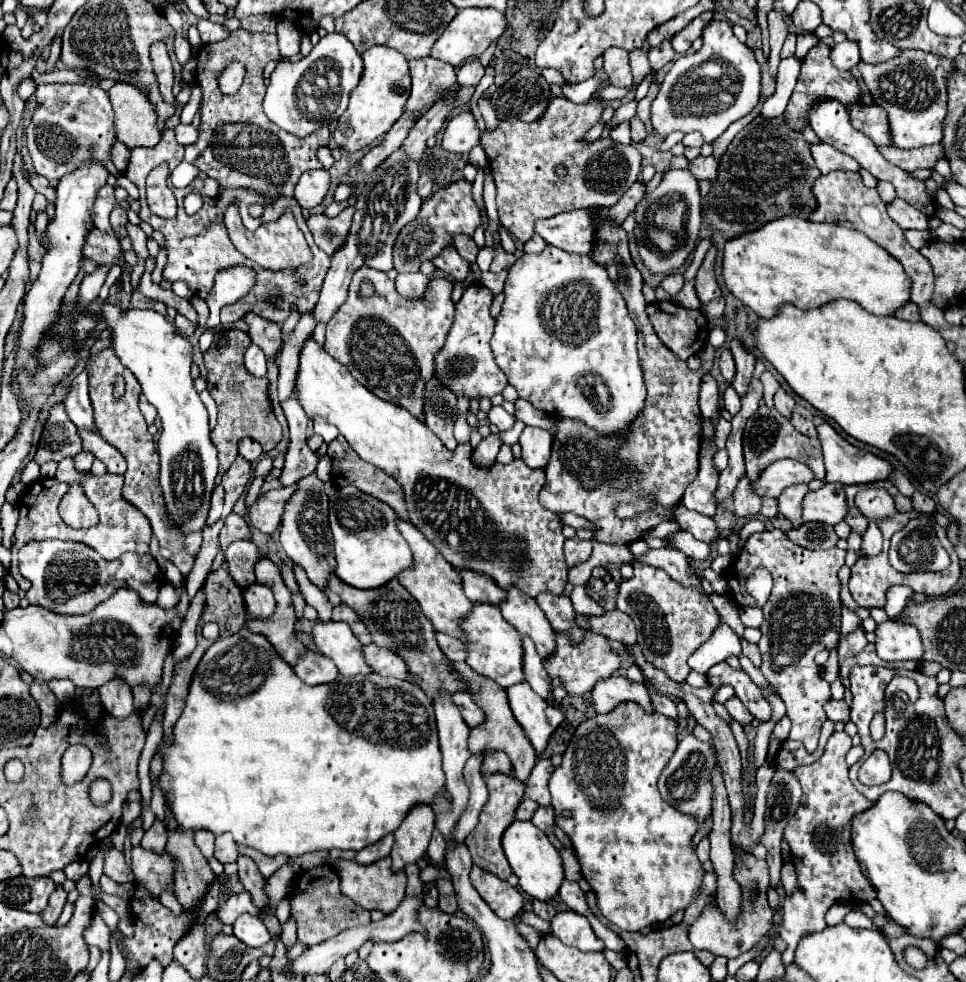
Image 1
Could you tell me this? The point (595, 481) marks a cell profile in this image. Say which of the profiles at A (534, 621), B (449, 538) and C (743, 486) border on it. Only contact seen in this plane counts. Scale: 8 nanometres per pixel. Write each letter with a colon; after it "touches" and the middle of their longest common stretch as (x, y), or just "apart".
A: apart
B: touches (539, 494)
C: apart

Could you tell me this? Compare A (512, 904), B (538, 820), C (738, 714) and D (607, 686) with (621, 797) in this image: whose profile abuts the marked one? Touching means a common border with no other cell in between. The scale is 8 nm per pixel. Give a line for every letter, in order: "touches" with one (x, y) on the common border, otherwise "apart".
A: apart
B: touches (554, 813)
C: apart
D: touches (627, 702)

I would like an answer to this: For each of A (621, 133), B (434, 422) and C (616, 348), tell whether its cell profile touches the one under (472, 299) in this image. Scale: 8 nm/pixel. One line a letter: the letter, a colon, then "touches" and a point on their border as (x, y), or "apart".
A: apart
B: touches (445, 384)
C: touches (494, 357)

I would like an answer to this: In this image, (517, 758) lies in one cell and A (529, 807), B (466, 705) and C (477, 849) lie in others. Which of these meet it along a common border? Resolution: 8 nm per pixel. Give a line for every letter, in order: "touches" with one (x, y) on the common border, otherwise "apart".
A: apart
B: touches (481, 709)
C: touches (517, 778)

